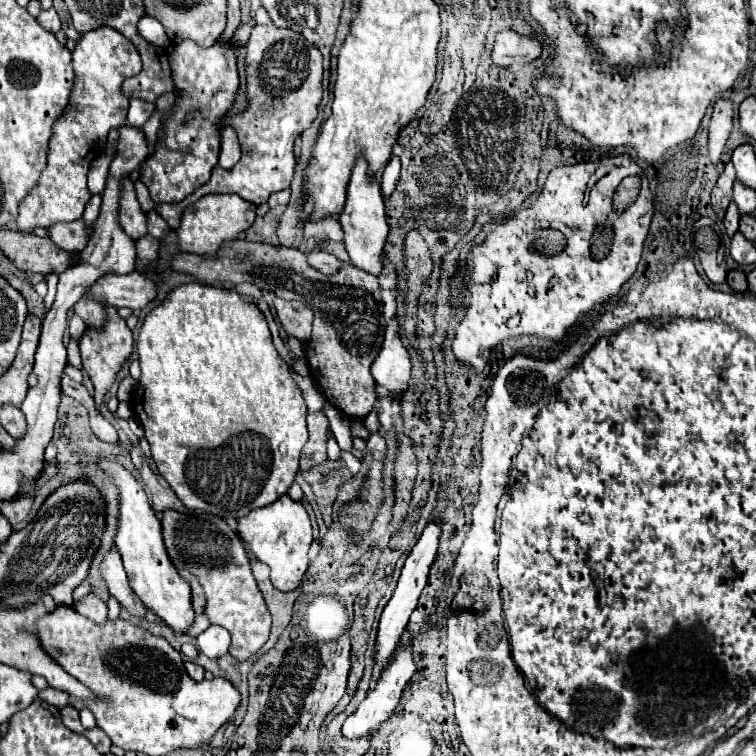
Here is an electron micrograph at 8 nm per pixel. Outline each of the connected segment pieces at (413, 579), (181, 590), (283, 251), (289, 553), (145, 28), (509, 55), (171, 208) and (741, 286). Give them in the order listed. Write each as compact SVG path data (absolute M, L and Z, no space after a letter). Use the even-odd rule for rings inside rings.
M429 521L429 525L425 527L425 531L421 533L419 541L415 543L415 547L411 549L407 561L405 561L405 567L401 571L401 577L399 577L399 583L397 583L397 589L393 593L393 597L389 599L387 607L383 609L383 615L379 619L379 631L377 631L377 643L375 643L375 655L373 655L373 663L375 663L375 669L385 669L385 665L389 665L389 657L393 657L393 649L397 649L397 645L401 643L401 633L405 631L407 623L409 623L409 617L413 613L413 609L417 607L417 599L427 583L427 573L429 573L429 567L435 559L435 553L437 553L437 547L439 547L439 527Z
M101 459L99 469L109 473L113 485L119 491L119 519L117 519L117 535L115 547L121 553L129 585L143 601L147 609L151 609L161 621L165 621L175 633L185 633L193 621L191 609L191 589L179 577L175 565L169 561L163 539L161 539L161 523L149 505L149 499L137 479L117 461Z
M225 241L211 255L189 255L181 253L171 257L171 267L193 275L207 283L253 283L263 291L271 291L287 301L301 301L315 313L313 333L308 347L313 350L306 354L315 385L321 387L325 399L343 411L349 419L363 419L375 403L375 379L369 373L383 341L383 301L377 277L357 269L351 263L341 263L333 275L323 275L309 267L305 253L289 247L273 247L267 243L253 241Z
M289 495L279 497L279 501L269 507L255 509L249 515L239 519L239 537L249 541L251 553L271 569L271 581L281 591L293 591L307 571L307 551L311 547L311 523L305 507L299 501L293 501Z
M143 16L139 20L137 28L144 39L156 46L166 47L169 43L169 38L166 35L164 27L158 20L151 16Z
M499 31L491 49L491 61L499 67L515 67L533 61L541 55L541 45L535 39L521 37L515 31Z
M273 23L255 25L245 45L245 75L247 75L247 107L225 125L235 129L241 145L241 159L233 169L215 167L211 179L181 203L157 203L155 211L177 229L183 209L209 193L235 193L253 205L267 203L271 193L283 191L291 185L295 171L293 141L301 135L317 117L317 105L321 101L321 75L323 57L315 45L303 39L293 29L283 29Z
M729 271L727 273L727 283L735 293L745 293L747 291L747 277L743 271Z

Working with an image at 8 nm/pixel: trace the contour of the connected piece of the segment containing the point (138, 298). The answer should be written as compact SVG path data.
M135 271L129 275L103 275L101 279L87 289L85 297L105 307L129 307L131 311L139 311L155 297L155 283Z

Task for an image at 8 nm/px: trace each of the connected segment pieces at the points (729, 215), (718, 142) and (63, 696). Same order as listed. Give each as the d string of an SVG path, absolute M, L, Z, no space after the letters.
M731 203L731 205L729 205L729 209L727 209L727 213L725 213L723 223L725 223L727 235L729 235L729 237L733 237L733 235L737 233L737 225L739 225L739 211L737 211L737 205L735 205L735 203Z
M719 99L715 103L711 121L709 121L709 159L711 163L719 163L725 141L733 129L733 109L727 99Z
M51 687L39 691L38 697L50 705L54 705L58 708L60 707L59 709L65 706L72 706L67 693Z

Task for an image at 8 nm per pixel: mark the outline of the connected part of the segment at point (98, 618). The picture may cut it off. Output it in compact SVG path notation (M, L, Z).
M87 593L81 601L75 601L73 605L75 605L75 611L79 611L81 615L89 617L95 623L103 623L107 619L107 607L95 593Z

